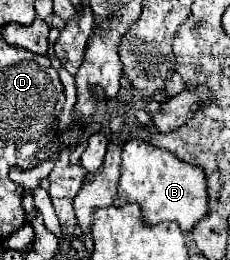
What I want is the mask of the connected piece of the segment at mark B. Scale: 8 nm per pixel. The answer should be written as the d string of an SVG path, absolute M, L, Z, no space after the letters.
M129 140L123 146L123 164L121 164L121 180L117 188L115 206L123 206L129 202L137 202L143 210L143 222L149 226L161 222L177 222L181 230L187 234L193 226L203 220L209 212L209 196L207 196L207 180L205 172L199 166L191 166L181 162L171 152L145 144L143 140Z

